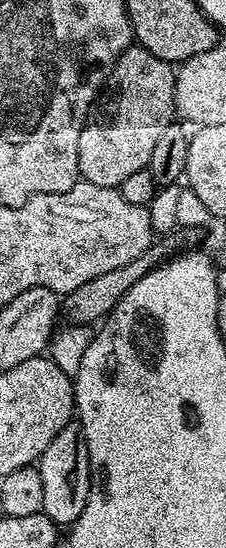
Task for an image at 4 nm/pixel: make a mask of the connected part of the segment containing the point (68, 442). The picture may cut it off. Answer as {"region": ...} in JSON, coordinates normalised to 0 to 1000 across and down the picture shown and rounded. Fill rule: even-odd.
{"region":[[[345,772],[292,774],[199,814],[173,830],[164,852],[181,865],[181,887],[199,894],[190,911],[190,936],[265,960],[310,960],[341,945],[358,945],[358,931],[376,931],[376,916],[394,909],[394,880],[403,878],[403,852],[394,850],[394,821],[367,783]]]}

